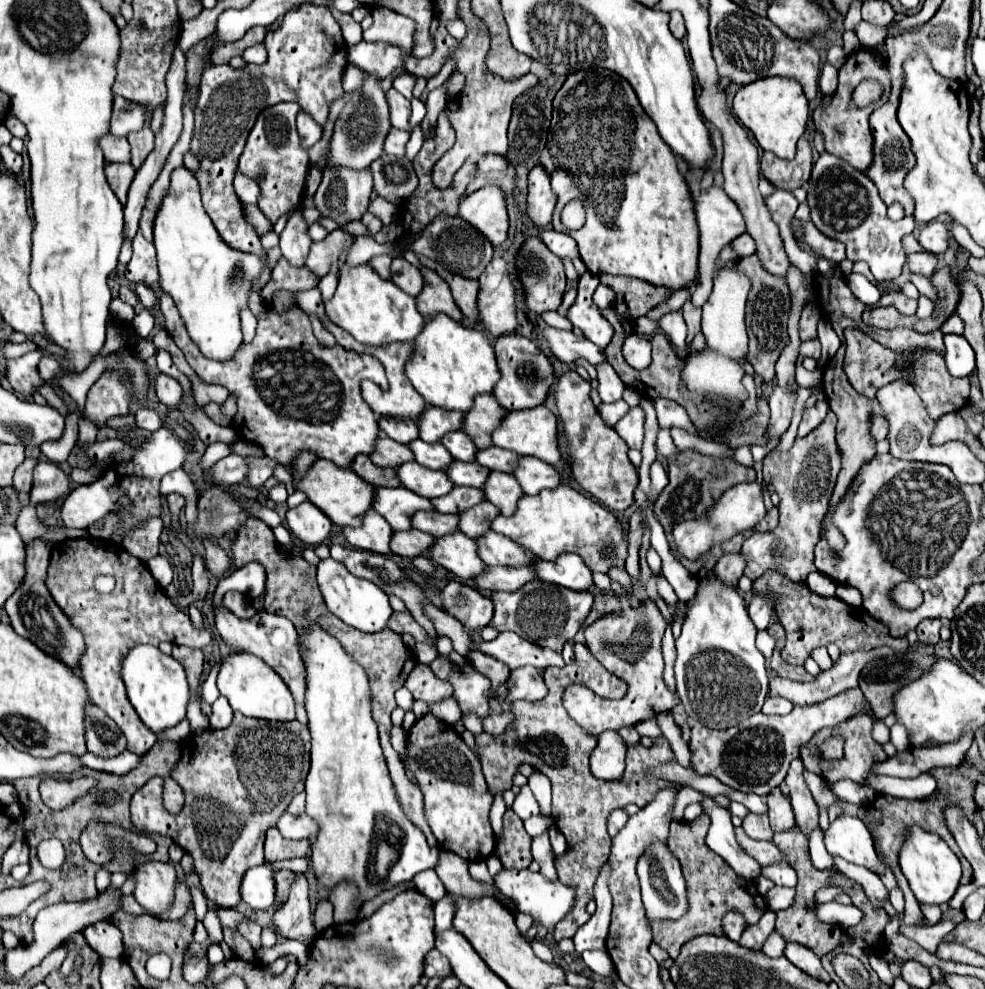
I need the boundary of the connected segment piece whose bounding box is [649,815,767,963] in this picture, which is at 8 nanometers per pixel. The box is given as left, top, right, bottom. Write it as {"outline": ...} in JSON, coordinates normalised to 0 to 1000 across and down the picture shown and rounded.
{"outline":[[[712,824],[702,832],[695,830],[683,830],[681,832],[681,842],[677,848],[677,854],[683,858],[683,865],[689,869],[691,877],[693,877],[693,885],[697,891],[697,923],[689,929],[689,931],[667,931],[659,929],[659,937],[663,941],[663,956],[659,958],[661,966],[671,974],[675,970],[685,970],[689,966],[689,960],[695,951],[708,947],[708,945],[716,945],[716,943],[724,943],[724,945],[734,945],[732,939],[732,927],[734,923],[748,919],[760,935],[769,933],[771,927],[779,921],[779,913],[777,909],[769,903],[766,893],[764,891],[750,891],[750,887],[746,887],[746,883],[742,883],[742,877],[728,865],[724,862],[718,852],[716,852],[716,844],[720,838],[720,826]]]}

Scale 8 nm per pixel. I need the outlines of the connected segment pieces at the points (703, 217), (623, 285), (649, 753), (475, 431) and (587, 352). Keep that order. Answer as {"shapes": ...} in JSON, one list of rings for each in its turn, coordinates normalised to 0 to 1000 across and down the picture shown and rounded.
{"shapes":[[[[720,189],[718,193],[704,193],[704,205],[706,205],[706,217],[708,217],[708,228],[710,228],[710,236],[712,236],[712,258],[710,258],[710,288],[702,298],[702,306],[706,310],[712,310],[720,296],[722,296],[722,268],[730,256],[730,252],[744,244],[746,240],[750,240],[752,236],[756,236],[756,223],[754,217],[750,215],[746,203],[742,203],[738,199],[738,195],[734,195],[732,189]]],[[[610,278],[610,286],[618,288],[626,296],[624,310],[628,314],[635,314],[639,319],[632,319],[635,323],[645,325],[657,312],[663,312],[671,304],[675,304],[681,296],[677,292],[669,292],[663,288],[657,288],[651,282],[645,280],[630,280],[630,278]]],[[[584,650],[582,656],[584,656],[584,670],[574,672],[572,676],[568,676],[568,674],[555,674],[555,695],[557,695],[557,701],[555,701],[555,705],[551,709],[545,709],[545,711],[521,709],[519,711],[519,719],[523,723],[523,729],[517,731],[515,737],[509,743],[498,743],[494,739],[490,739],[488,743],[482,743],[482,753],[484,753],[484,759],[486,759],[488,771],[490,771],[490,782],[492,782],[492,788],[494,788],[494,796],[496,796],[496,800],[501,804],[503,802],[509,802],[509,800],[515,800],[515,798],[521,796],[521,786],[525,784],[527,774],[531,774],[531,771],[535,771],[541,778],[549,780],[561,792],[561,824],[559,826],[563,828],[563,834],[570,838],[570,842],[576,848],[576,862],[568,867],[565,885],[568,885],[568,889],[574,895],[580,895],[588,903],[588,911],[584,911],[584,919],[563,937],[563,943],[561,943],[561,949],[563,951],[570,951],[574,947],[582,947],[586,943],[586,939],[600,927],[594,921],[594,917],[596,917],[596,913],[602,907],[604,883],[608,883],[608,875],[612,875],[612,867],[616,867],[618,865],[618,858],[620,858],[620,846],[616,842],[616,826],[618,826],[618,822],[622,818],[626,818],[626,816],[635,816],[638,813],[646,813],[649,817],[653,817],[660,812],[661,806],[665,806],[665,802],[669,800],[669,796],[675,796],[679,792],[677,790],[661,790],[661,786],[653,786],[653,778],[659,778],[661,774],[669,774],[673,769],[681,769],[683,767],[683,761],[679,757],[679,751],[673,745],[667,745],[665,751],[663,751],[663,755],[659,755],[659,757],[653,755],[653,753],[645,753],[645,757],[637,757],[637,778],[635,778],[632,790],[628,790],[628,792],[616,792],[616,790],[608,790],[608,788],[600,786],[598,765],[600,765],[600,759],[606,753],[606,745],[600,745],[596,739],[588,737],[588,733],[584,733],[578,727],[576,719],[570,713],[570,703],[572,703],[572,699],[574,699],[574,695],[578,691],[592,691],[592,693],[600,695],[600,699],[609,705],[628,707],[628,705],[635,703],[637,693],[635,693],[635,689],[630,689],[624,683],[620,683],[600,662],[600,658],[594,652]]],[[[490,397],[480,403],[480,412],[470,422],[470,438],[474,438],[484,454],[492,454],[498,450],[498,434],[507,430],[507,422],[515,418],[507,412],[501,399]]],[[[553,331],[551,333],[551,343],[555,345],[557,355],[570,365],[570,367],[580,367],[586,361],[594,361],[600,369],[608,369],[614,365],[612,353],[596,345],[594,341],[584,341],[580,335],[570,335],[563,331]]]]}

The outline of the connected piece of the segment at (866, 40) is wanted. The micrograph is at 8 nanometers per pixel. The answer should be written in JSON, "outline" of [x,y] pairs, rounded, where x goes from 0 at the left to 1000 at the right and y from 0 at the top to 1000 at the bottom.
{"outline":[[[874,21],[874,23],[868,27],[868,35],[872,37],[874,46],[876,46],[876,48],[882,48],[882,50],[886,50],[886,48],[892,46],[892,43],[896,43],[898,37],[901,37],[901,33],[903,33],[903,27],[901,27],[898,31],[892,31],[888,25],[882,25],[882,23],[878,23],[878,21]]]}

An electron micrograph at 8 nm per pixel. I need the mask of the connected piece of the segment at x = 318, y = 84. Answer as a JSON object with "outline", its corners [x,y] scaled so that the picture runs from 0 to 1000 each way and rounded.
{"outline":[[[306,5],[302,11],[289,13],[287,25],[271,33],[269,37],[271,62],[265,66],[251,66],[243,78],[237,78],[237,70],[222,66],[206,74],[202,98],[198,104],[198,132],[194,143],[194,155],[202,161],[202,171],[196,173],[204,187],[206,207],[214,219],[224,242],[241,254],[257,256],[269,264],[265,278],[257,282],[257,292],[267,292],[275,282],[275,272],[259,230],[249,221],[247,207],[237,191],[237,179],[241,173],[241,161],[247,155],[249,143],[257,130],[259,120],[269,108],[299,102],[308,112],[316,114],[328,128],[334,116],[334,108],[340,100],[348,98],[346,74],[352,66],[352,46],[346,37],[344,23],[338,19],[332,7]]]}

